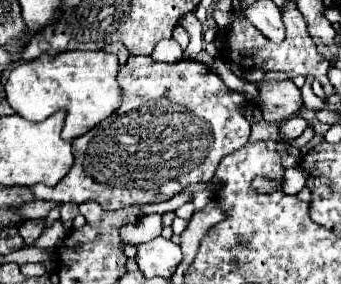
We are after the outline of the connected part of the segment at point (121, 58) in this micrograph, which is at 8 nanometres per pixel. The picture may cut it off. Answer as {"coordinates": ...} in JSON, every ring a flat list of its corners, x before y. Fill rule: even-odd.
{"coordinates":[[121,42,111,43,104,48,108,53,114,53,118,57,119,64,124,64,129,57,129,52]]}

